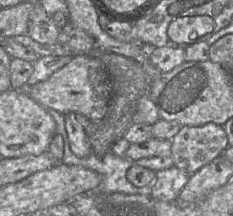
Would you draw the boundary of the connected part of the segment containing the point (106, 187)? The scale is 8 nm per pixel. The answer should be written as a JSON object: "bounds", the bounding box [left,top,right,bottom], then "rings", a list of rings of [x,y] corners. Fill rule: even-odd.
{"bounds":[62,137,148,194],"rings":[[[68,137],[62,138],[64,143],[62,163],[82,166],[102,176],[101,183],[95,191],[102,193],[148,194],[148,189],[140,189],[128,181],[126,173],[134,164],[134,161],[127,156],[119,157],[110,151],[102,157],[92,153],[89,157],[79,158],[72,152]]]}

